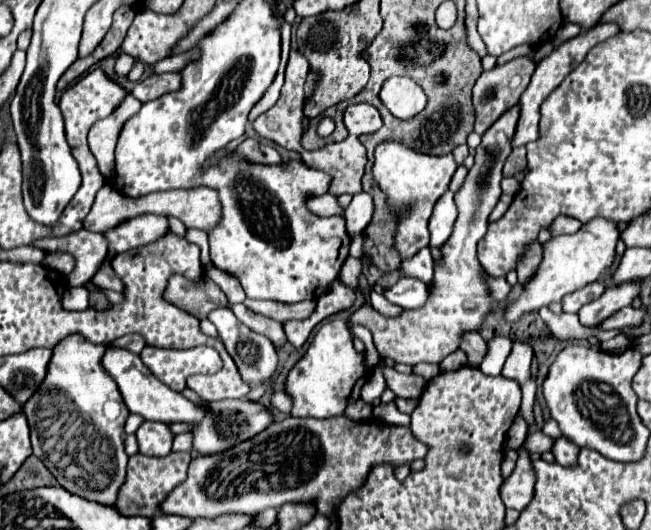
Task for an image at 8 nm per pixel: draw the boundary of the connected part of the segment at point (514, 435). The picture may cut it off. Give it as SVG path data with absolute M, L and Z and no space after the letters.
M521 415L515 417L513 427L507 431L507 449L519 449L523 445L523 437L527 435L529 427Z

